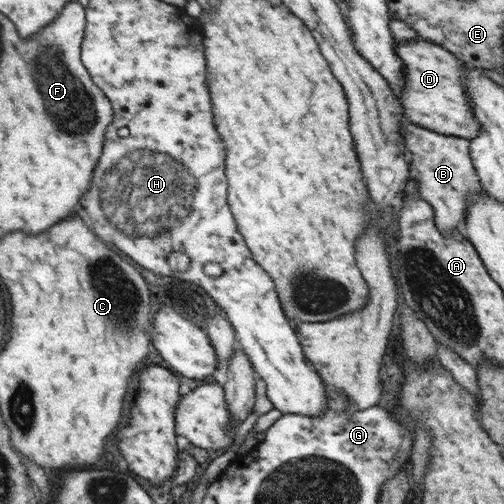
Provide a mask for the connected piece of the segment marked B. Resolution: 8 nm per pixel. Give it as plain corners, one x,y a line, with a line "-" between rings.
406,120
401,125
404,146
410,152
414,170
419,174
410,178
410,190
422,196
431,205
435,214
435,225
443,235
448,236
458,231
467,238
464,229
467,198
478,193
486,193
470,156
469,140
437,133

